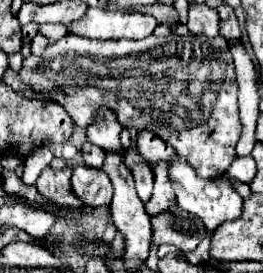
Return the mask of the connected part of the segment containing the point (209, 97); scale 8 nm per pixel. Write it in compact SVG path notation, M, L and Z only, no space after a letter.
M64 35L60 41L46 47L42 61L36 55L28 55L22 63L22 69L18 71L18 77L28 89L38 91L40 73L46 73L46 79L54 83L54 89L48 91L48 97L62 105L80 127L86 127L86 123L94 119L94 107L102 107L102 103L106 103L106 107L110 107L118 115L122 127L154 131L164 143L170 143L178 151L178 155L188 159L188 163L198 171L200 177L220 177L236 159L234 147L242 131L238 119L238 85L230 47L222 37L210 39L206 35L150 35L140 41L98 41L78 35Z

